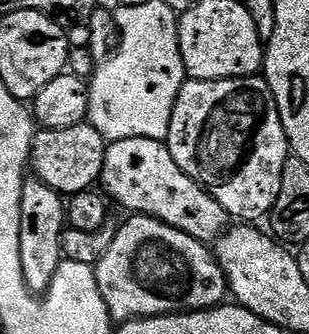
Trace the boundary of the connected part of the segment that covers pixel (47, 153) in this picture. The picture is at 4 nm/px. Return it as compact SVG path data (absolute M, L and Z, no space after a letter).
M88 122L70 128L46 128L38 131L29 152L32 175L65 198L90 191L101 179L106 147L105 137Z

